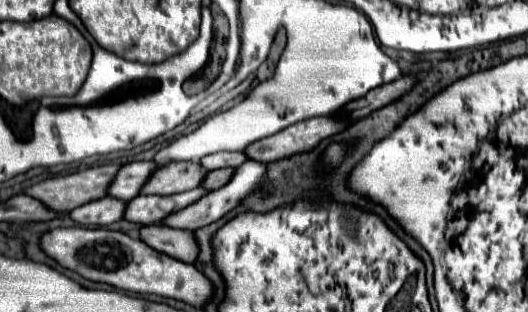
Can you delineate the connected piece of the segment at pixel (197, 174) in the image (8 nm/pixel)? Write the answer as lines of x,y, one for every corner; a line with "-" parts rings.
168,162
164,166
158,166
146,184
142,186
140,194
158,194
158,196
170,196
178,192
186,192
190,188
196,188
206,170
202,170
196,162

